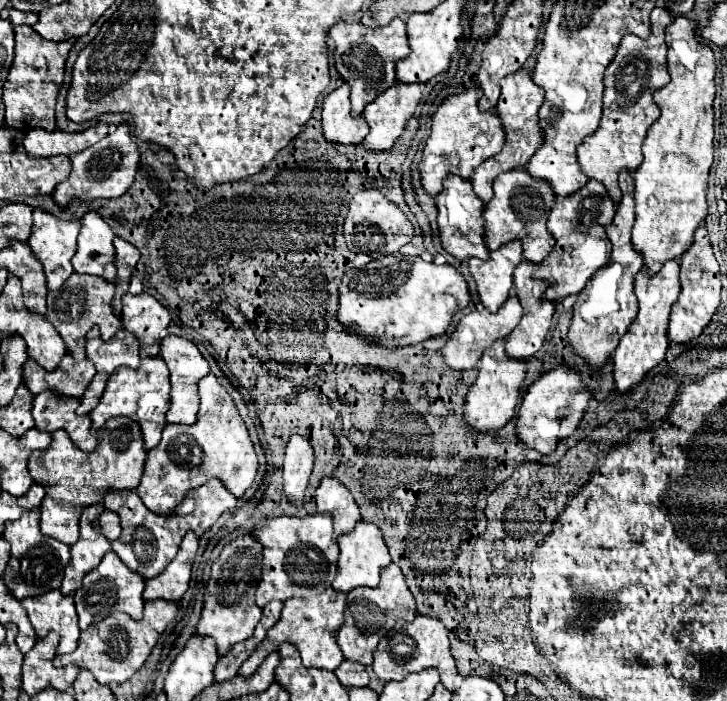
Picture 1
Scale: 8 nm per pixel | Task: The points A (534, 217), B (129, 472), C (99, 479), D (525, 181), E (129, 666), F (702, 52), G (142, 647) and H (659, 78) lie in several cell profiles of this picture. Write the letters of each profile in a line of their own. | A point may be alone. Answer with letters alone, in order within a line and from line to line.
A D
B C
E G
F
H

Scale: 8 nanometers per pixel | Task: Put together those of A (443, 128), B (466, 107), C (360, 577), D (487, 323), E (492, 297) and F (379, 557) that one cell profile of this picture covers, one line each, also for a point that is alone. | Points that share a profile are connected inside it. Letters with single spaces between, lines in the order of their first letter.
A B
C F
D
E

